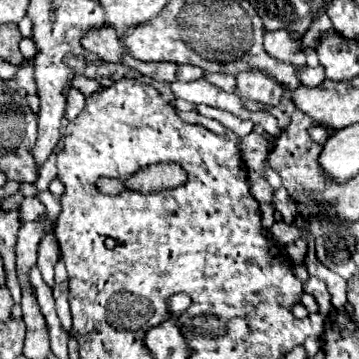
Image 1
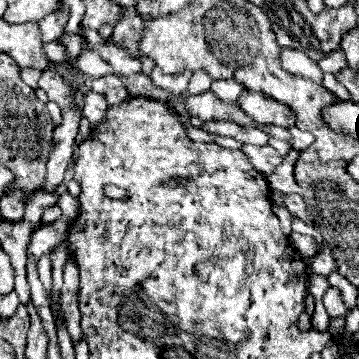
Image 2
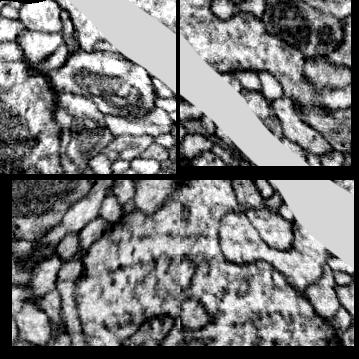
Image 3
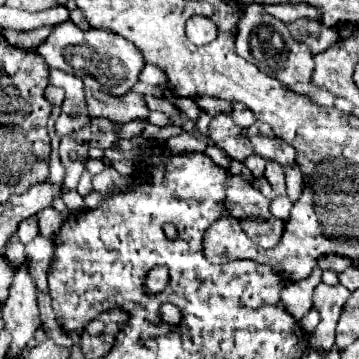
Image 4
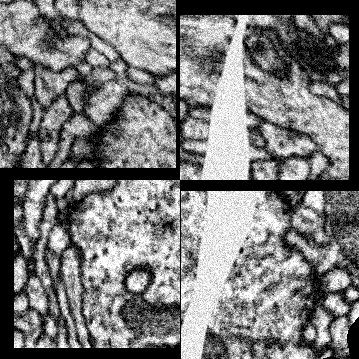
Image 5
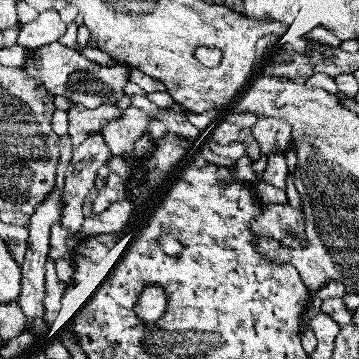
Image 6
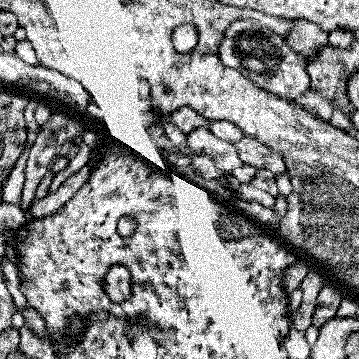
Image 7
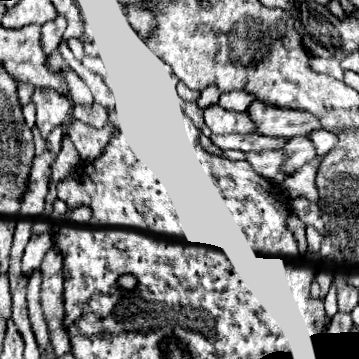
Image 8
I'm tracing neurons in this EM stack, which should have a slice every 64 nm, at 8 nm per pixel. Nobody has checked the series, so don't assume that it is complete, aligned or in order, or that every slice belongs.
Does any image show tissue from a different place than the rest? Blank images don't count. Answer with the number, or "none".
none

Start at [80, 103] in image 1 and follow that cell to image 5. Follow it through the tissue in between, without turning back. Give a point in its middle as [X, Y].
[99, 107]

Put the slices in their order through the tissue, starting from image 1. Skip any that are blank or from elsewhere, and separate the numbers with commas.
1, 2, 8, 5, 6, 7, 4, 3

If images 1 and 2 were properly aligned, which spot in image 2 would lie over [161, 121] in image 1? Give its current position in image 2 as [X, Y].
[172, 136]

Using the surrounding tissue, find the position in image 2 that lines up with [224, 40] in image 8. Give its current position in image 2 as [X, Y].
[204, 30]

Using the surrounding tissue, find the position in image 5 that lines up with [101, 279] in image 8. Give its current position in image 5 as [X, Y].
[113, 276]

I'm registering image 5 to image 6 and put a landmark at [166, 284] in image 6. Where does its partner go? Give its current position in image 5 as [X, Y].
[158, 261]

